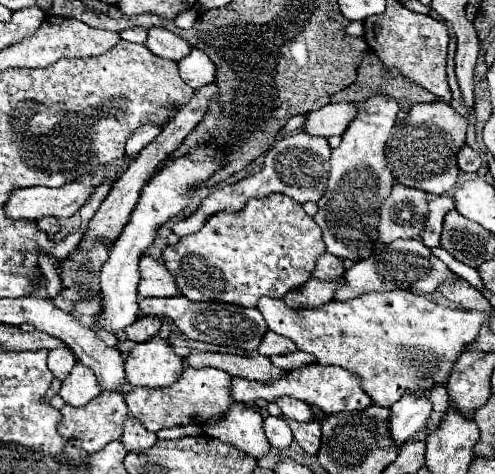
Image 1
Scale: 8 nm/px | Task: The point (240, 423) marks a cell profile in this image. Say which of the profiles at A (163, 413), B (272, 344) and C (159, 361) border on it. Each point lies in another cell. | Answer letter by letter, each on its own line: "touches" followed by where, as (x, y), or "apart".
A: touches (221, 416)
B: apart
C: apart

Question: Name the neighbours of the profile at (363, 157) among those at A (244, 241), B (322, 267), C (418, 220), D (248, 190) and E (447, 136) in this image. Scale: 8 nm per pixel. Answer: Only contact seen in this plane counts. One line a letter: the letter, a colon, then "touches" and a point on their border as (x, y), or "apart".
A: touches (321, 233)
B: touches (334, 255)
C: touches (379, 212)
D: touches (328, 176)
E: touches (385, 153)

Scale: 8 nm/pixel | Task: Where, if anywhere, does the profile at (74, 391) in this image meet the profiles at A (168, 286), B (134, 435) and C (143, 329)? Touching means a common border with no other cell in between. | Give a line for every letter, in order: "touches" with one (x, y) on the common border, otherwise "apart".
A: apart
B: apart
C: apart

